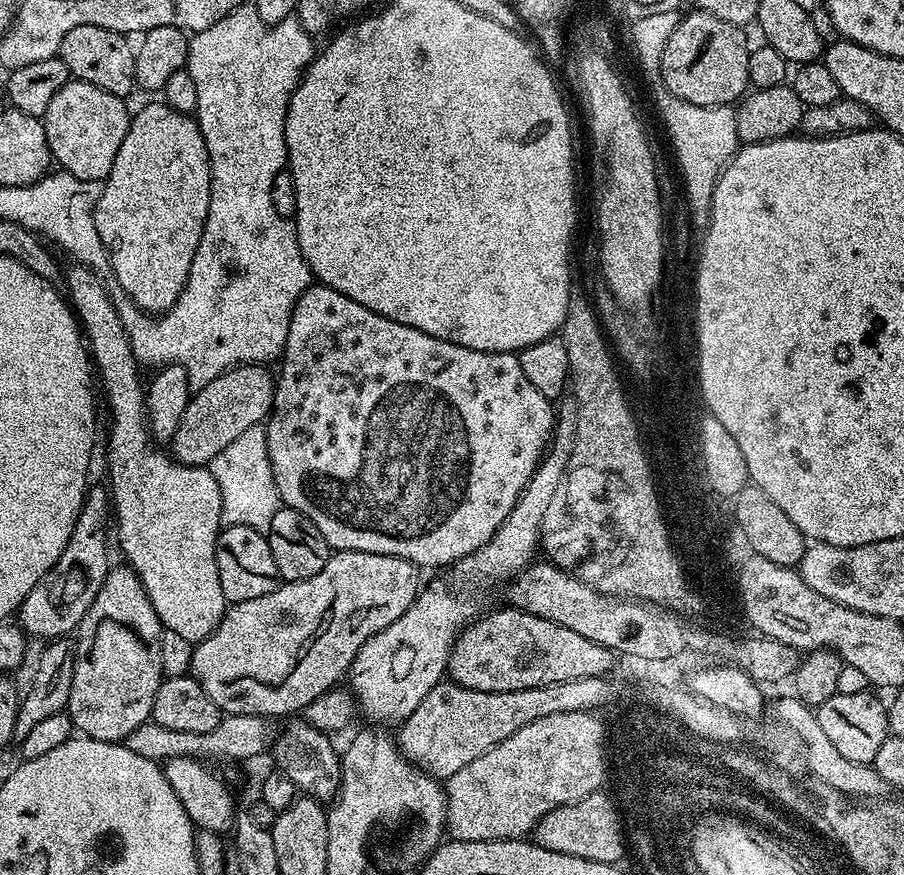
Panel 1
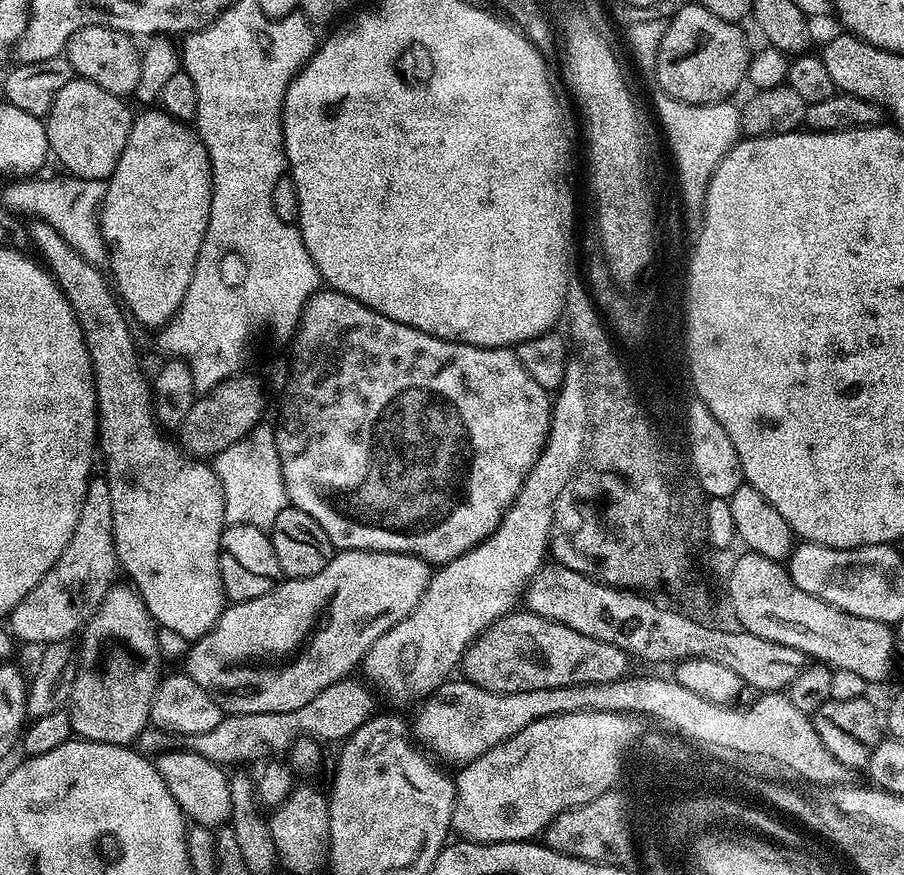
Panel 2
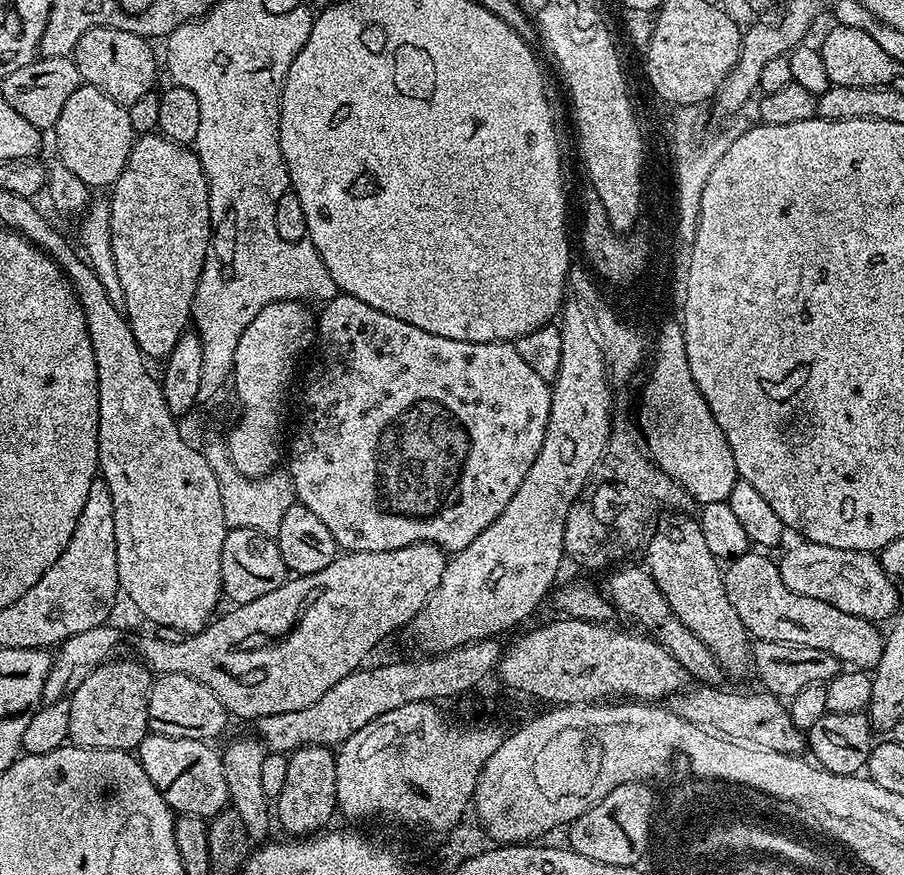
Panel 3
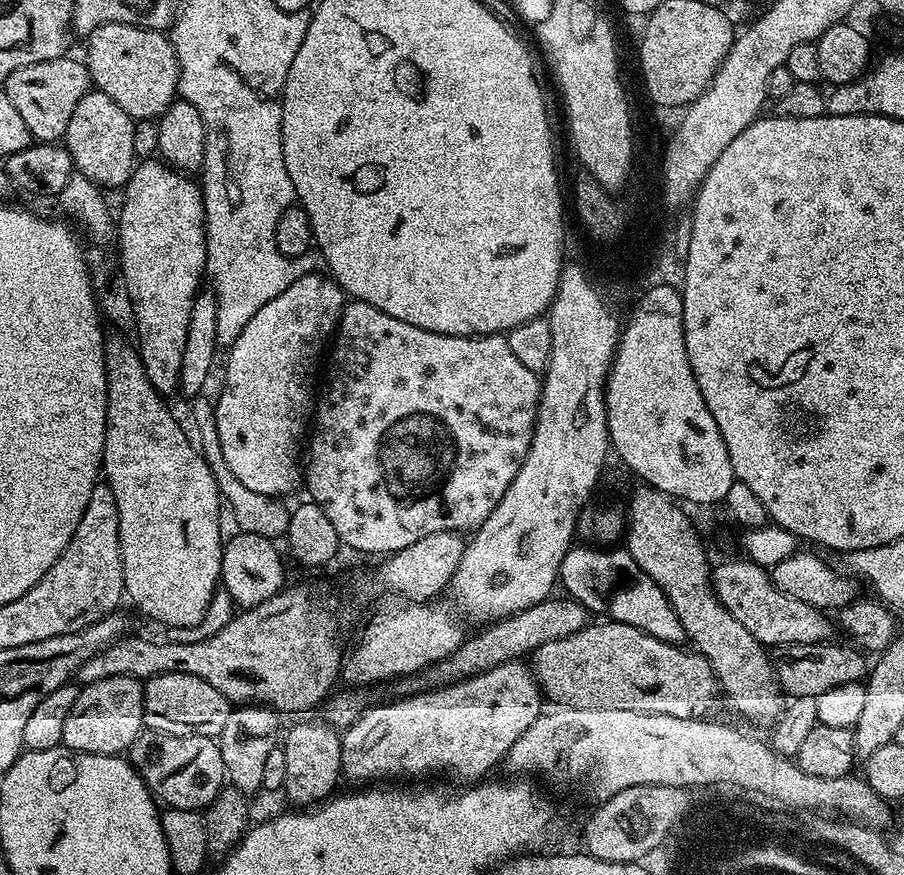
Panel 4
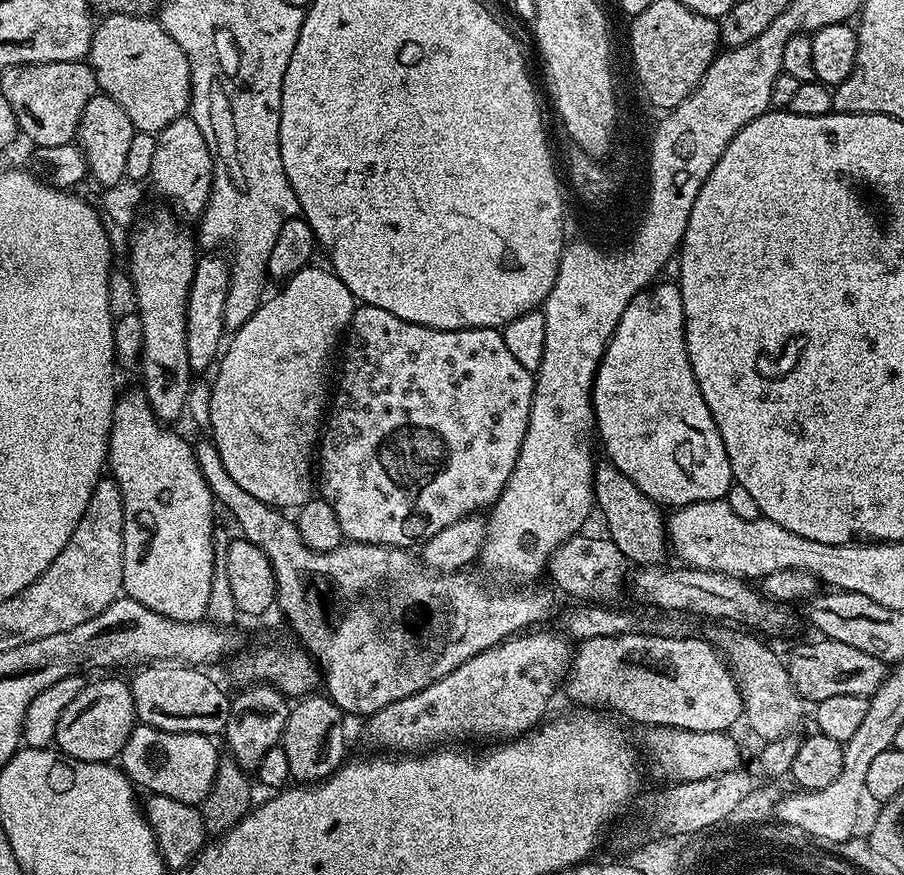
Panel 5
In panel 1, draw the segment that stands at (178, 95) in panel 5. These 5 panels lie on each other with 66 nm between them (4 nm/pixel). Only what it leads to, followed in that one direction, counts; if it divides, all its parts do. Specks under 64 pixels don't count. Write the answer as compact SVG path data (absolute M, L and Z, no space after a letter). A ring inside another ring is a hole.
M74 26L58 53L60 60L66 62L69 73L77 80L85 80L110 94L126 97L137 87L136 54L133 45L128 45L129 37L122 32L102 30L102 26Z

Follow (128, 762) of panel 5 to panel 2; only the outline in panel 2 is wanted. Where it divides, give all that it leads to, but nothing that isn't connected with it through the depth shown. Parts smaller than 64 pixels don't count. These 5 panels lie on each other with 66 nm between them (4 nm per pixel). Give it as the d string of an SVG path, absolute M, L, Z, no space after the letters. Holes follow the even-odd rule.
M164 750L155 757L154 763L158 774L162 774L162 782L166 782L166 790L170 790L174 802L178 802L180 811L192 824L215 830L229 823L232 814L229 773L221 765L187 750Z

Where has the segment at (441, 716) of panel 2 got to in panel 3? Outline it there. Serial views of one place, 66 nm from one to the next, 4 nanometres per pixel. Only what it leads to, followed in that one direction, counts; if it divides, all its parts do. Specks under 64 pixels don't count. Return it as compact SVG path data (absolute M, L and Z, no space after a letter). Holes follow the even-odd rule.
M696 686L693 692L681 691L671 697L670 707L682 719L707 728L727 739L755 744L758 748L800 754L806 748L806 736L794 726L785 701L771 692L757 690L749 696L740 692L723 692L720 686Z

